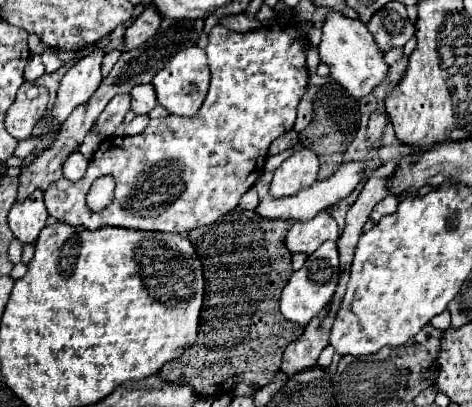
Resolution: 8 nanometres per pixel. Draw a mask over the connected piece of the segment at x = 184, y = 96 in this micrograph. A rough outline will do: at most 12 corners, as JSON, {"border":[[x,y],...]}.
{"border":[[189,46],[155,74],[157,102],[195,116],[207,96],[205,50]]}

